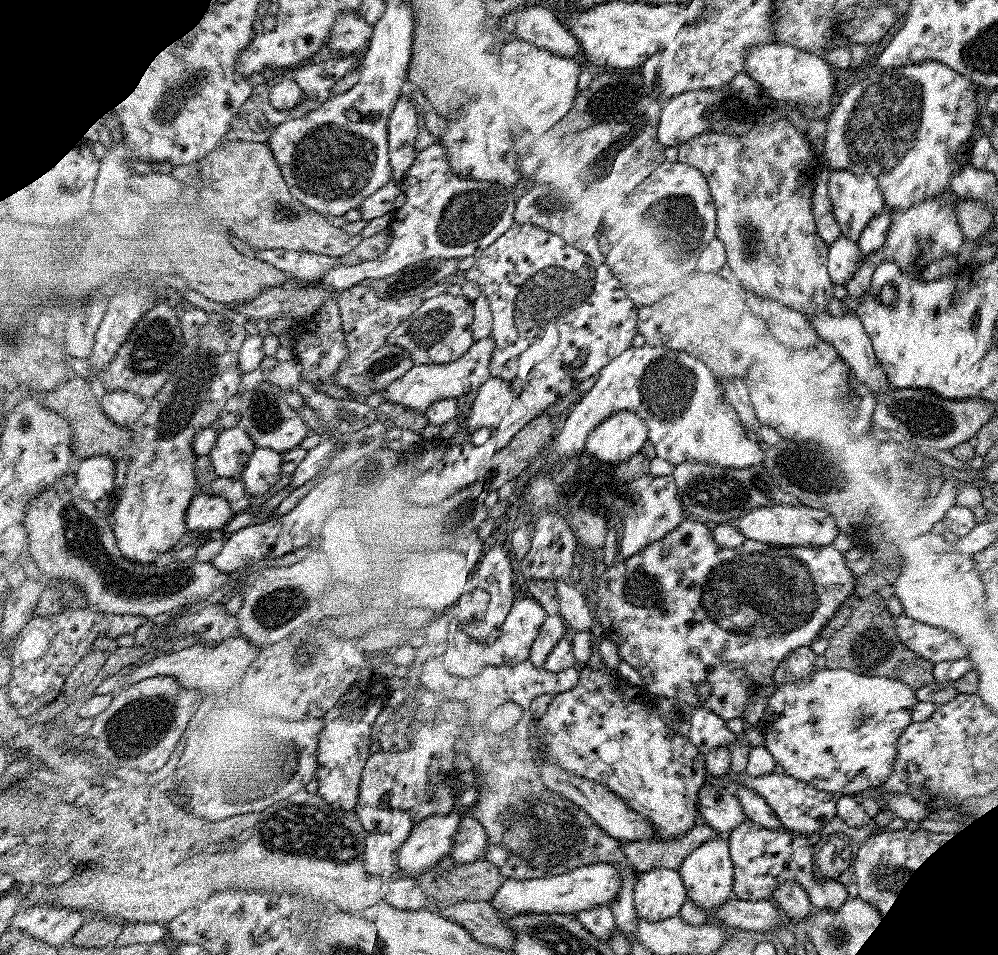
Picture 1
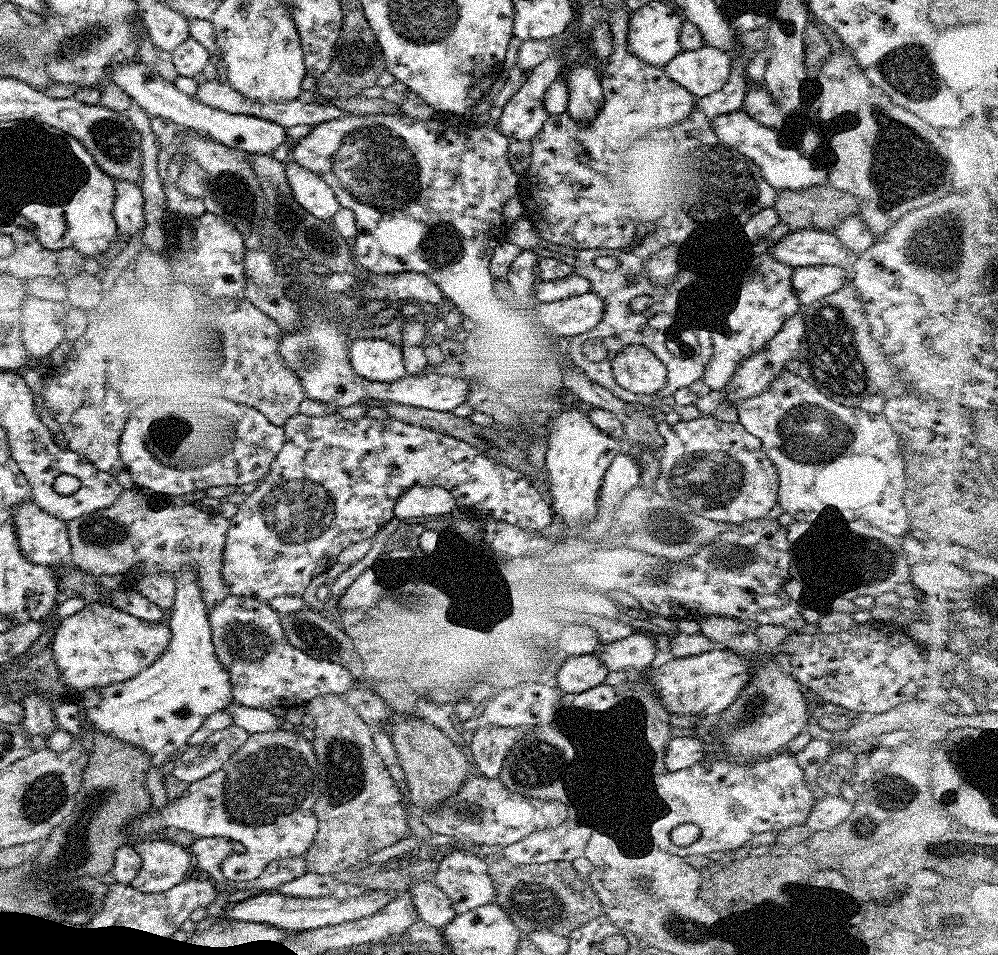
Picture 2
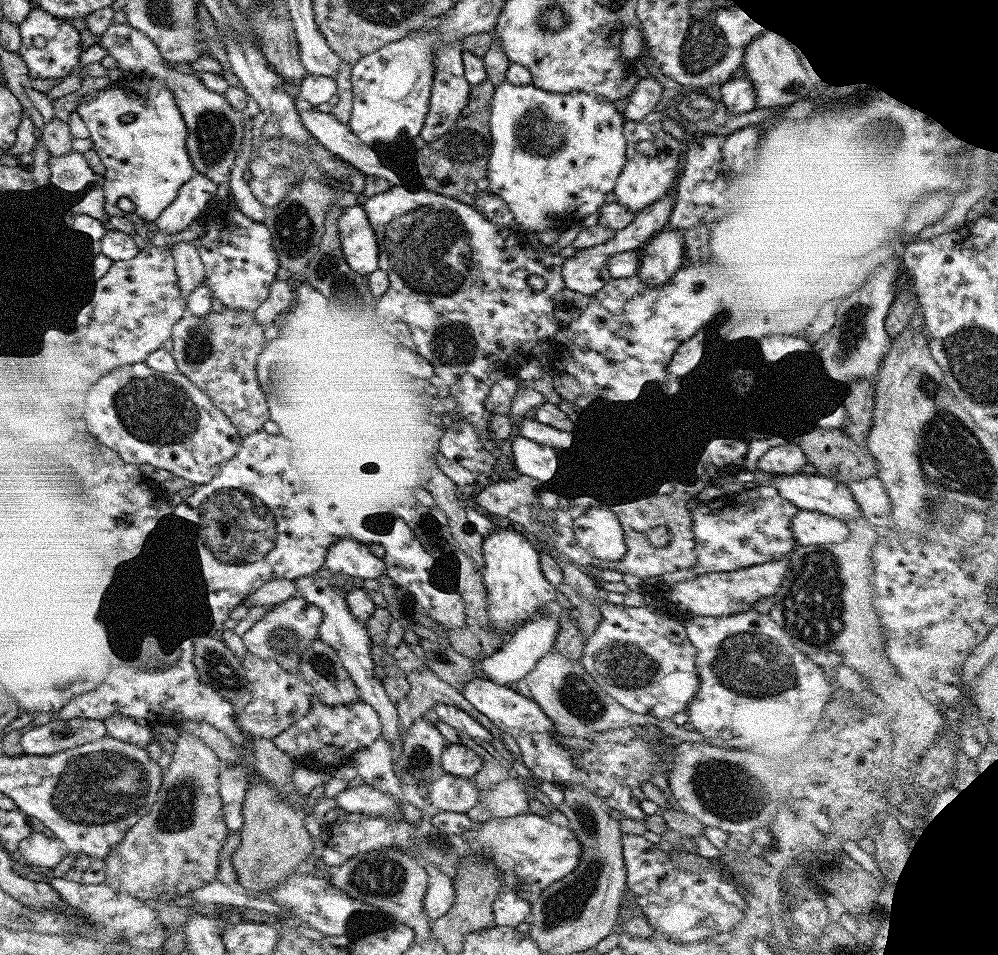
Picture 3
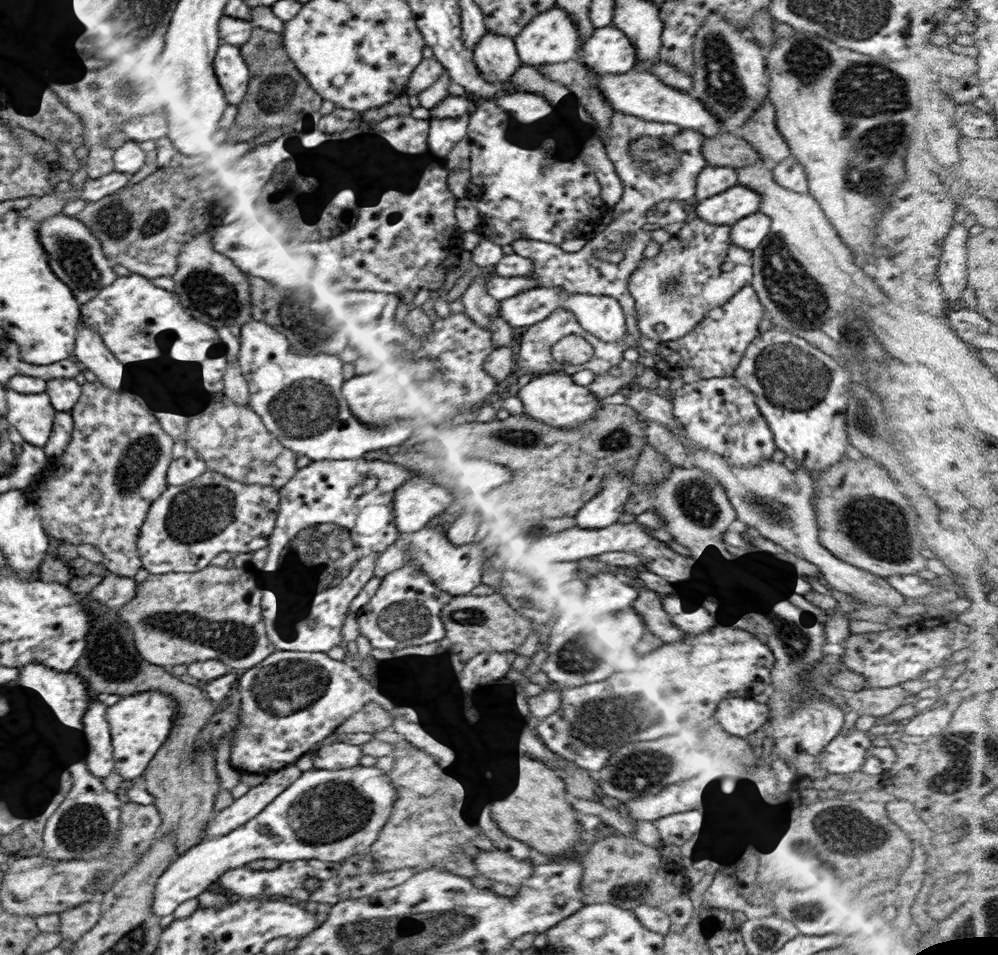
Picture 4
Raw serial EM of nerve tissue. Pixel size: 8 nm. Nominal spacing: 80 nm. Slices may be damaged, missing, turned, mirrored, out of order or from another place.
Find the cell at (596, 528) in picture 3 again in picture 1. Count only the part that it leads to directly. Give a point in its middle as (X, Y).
(455, 652)

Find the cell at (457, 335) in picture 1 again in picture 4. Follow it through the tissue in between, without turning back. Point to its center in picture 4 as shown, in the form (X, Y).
(404, 613)

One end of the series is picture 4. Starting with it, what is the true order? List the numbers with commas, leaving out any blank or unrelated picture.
4, 1, 3, 2

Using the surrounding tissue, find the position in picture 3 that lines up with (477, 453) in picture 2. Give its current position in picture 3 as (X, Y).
(419, 540)

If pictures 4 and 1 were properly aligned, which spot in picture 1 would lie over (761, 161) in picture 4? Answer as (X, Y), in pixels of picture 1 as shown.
(440, 889)

